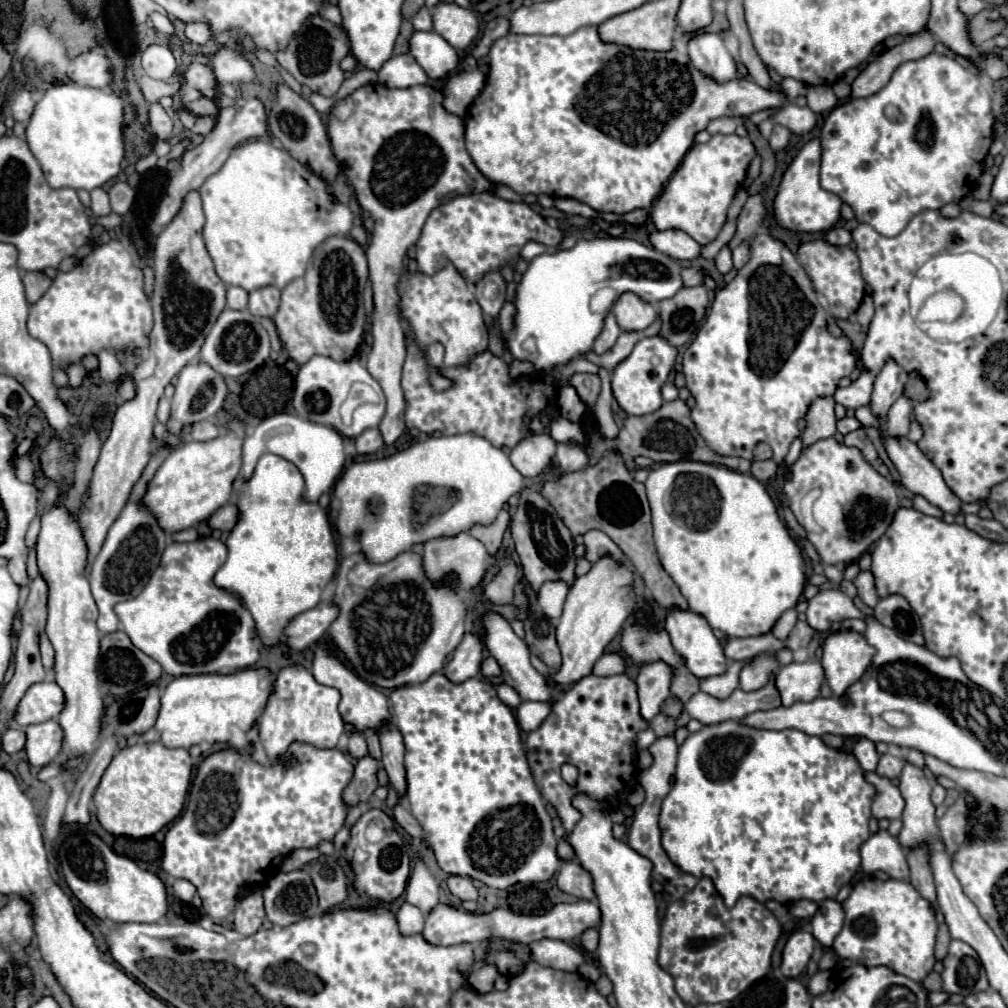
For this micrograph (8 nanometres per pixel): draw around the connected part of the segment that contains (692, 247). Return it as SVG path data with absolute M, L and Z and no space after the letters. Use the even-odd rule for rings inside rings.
M668 229L668 231L654 231L650 235L650 241L656 251L662 251L670 255L672 259L690 261L700 257L700 245L684 231L680 229Z

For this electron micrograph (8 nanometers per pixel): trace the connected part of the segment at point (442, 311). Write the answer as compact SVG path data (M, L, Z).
M448 263L438 275L428 277L420 273L408 273L406 281L398 285L400 315L410 323L416 341L424 347L428 343L442 343L446 347L444 365L468 363L472 353L480 353L488 347L488 329L480 305L476 303L470 287Z

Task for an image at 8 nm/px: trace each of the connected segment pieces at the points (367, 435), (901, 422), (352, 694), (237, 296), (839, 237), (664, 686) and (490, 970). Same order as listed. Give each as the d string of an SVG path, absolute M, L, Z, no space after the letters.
M366 429L360 437L356 437L356 451L366 455L366 453L374 453L384 445L382 433L380 429Z
M902 395L902 397L888 409L886 431L888 431L892 437L898 437L898 435L906 435L906 433L908 433L912 409L914 409L914 401L908 399L906 395Z
M316 643L314 647L314 661L312 661L312 675L318 683L322 685L328 685L328 687L334 687L340 691L342 699L340 699L340 715L346 723L352 723L358 731L360 729L366 729L366 727L372 727L372 729L378 729L382 721L388 721L392 719L390 715L390 707L388 707L388 701L386 697L372 685L368 685L366 681L362 681L354 671L350 671L338 657L334 657L328 649L328 645L324 643Z
M228 287L226 291L226 307L230 309L246 309L248 293L240 287Z
M832 227L830 231L824 233L824 241L830 245L848 245L852 237L850 237L850 231L846 231L844 227Z
M656 661L652 665L644 665L636 675L636 687L638 687L638 701L640 701L640 715L644 721L652 721L664 701L668 699L668 689L674 673L664 665L662 661Z
M482 965L468 977L468 985L478 993L490 993L490 991L494 991L496 975L498 975L498 971L494 965Z

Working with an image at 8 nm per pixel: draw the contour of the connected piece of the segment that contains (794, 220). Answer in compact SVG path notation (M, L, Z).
M816 137L810 139L788 165L782 183L778 187L778 195L774 199L774 215L782 227L800 233L824 233L824 229L830 229L838 221L842 199L820 187L818 181L820 159L822 159L822 143Z

